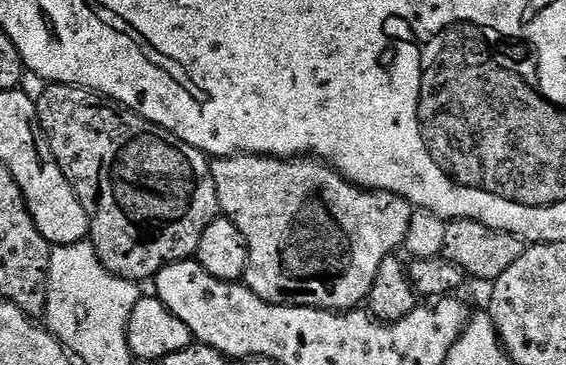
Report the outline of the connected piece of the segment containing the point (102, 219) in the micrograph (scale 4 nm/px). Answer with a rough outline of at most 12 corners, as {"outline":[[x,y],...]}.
{"outline":[[62,82],[35,101],[101,263],[138,284],[221,214],[207,155]]}

